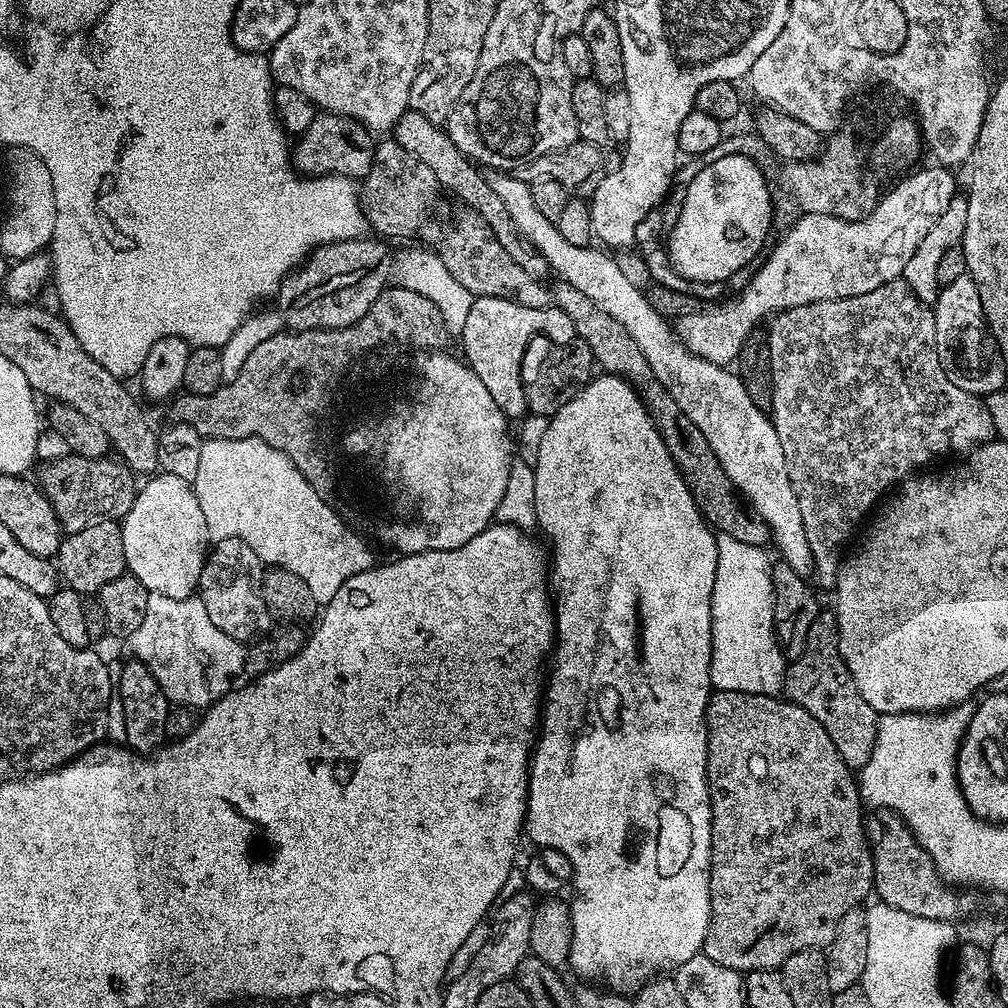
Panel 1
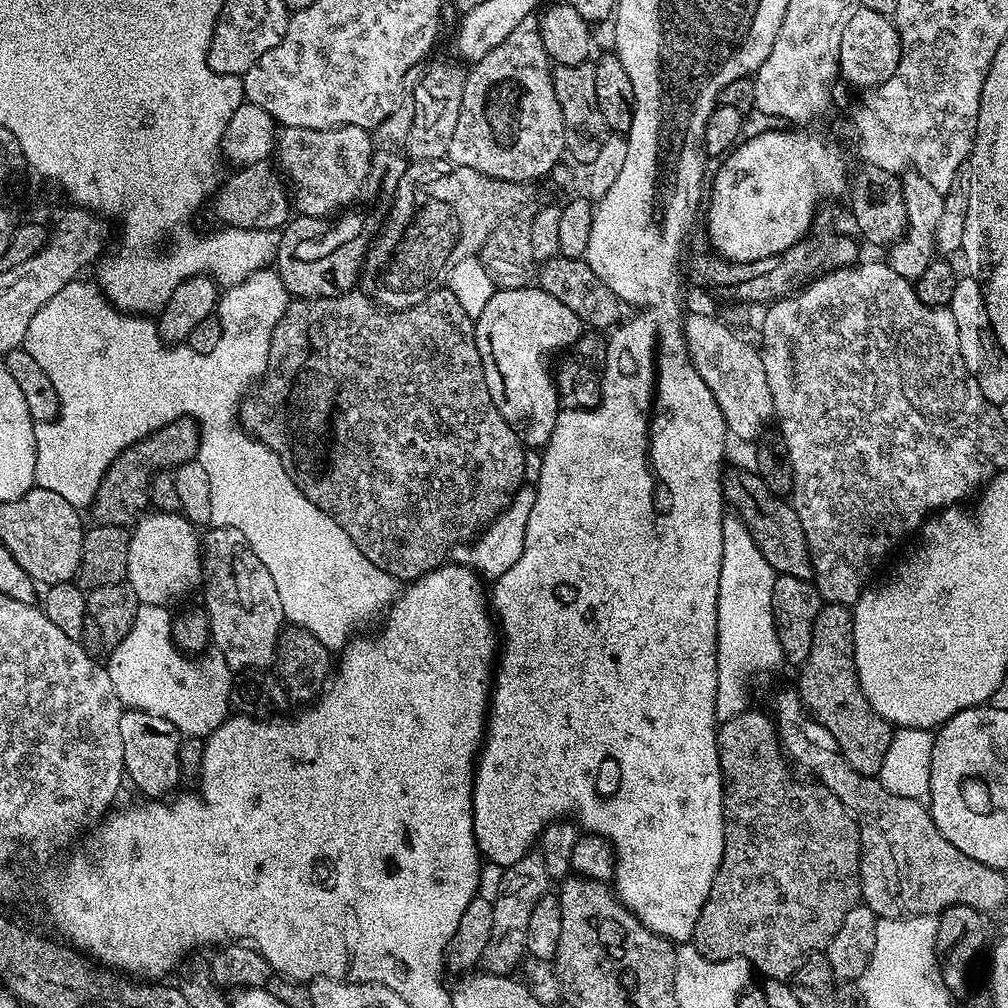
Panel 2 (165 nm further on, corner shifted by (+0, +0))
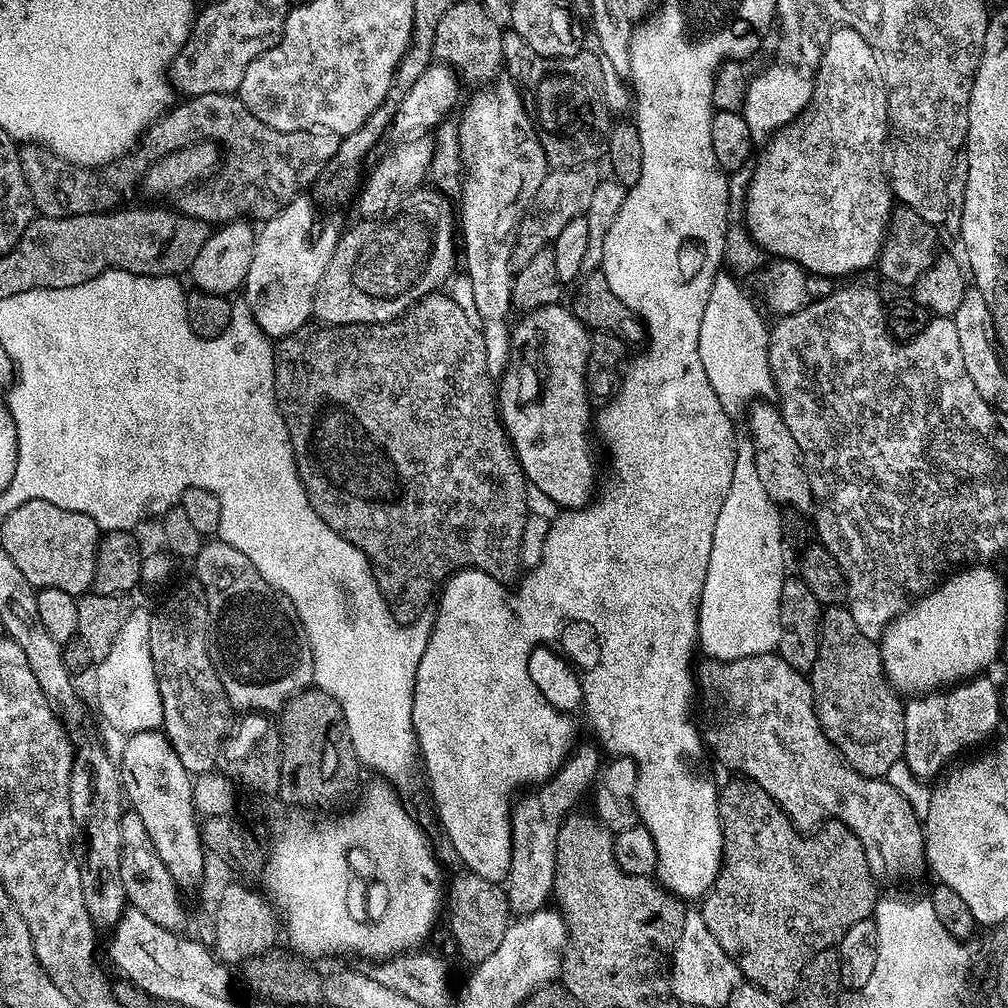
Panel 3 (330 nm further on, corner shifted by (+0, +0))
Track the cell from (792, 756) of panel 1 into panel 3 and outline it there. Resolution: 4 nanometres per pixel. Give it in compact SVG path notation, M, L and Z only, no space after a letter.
M732 778L732 781L725 788L723 785L719 789L716 805L718 806L720 830L723 836L723 859L720 872L716 875L716 881L702 897L704 921L706 926L710 926L710 934L714 934L718 946L722 946L722 950L726 950L732 955L732 959L740 967L741 977L747 983L757 984L762 990L766 990L772 996L777 996L782 1001L791 1001L796 994L796 984L800 980L800 971L806 966L806 962L810 962L810 958L814 958L814 954L818 954L822 950L836 948L841 938L846 934L846 930L850 930L850 926L854 926L854 922L862 922L875 913L878 899L878 893L876 893L877 877L872 875L870 866L866 862L866 854L862 850L862 842L858 842L854 830L850 830L840 820L828 818L815 830L801 834L794 827L792 821L788 819L786 813L751 780Z

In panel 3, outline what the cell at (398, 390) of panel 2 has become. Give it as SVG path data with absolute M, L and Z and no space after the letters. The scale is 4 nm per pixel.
M437 290L431 296L416 301L403 316L390 320L387 324L342 324L336 327L315 326L316 328L305 326L285 336L274 348L278 368L282 373L282 411L288 422L288 433L292 435L296 469L304 489L308 491L308 501L311 502L312 509L339 536L362 550L372 566L382 598L392 611L393 618L400 624L412 624L424 608L429 607L434 589L445 579L449 570L476 568L490 574L502 585L515 585L522 576L520 543L530 513L530 488L498 419L498 404L494 399L493 385L492 388L488 385L490 377L486 370L486 350L482 346L477 321L467 316L462 306L452 300L451 295L444 293L443 296L442 293L443 291Z

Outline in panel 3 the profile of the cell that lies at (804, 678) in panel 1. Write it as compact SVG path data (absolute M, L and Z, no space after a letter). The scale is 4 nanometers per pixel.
M825 607L820 617L818 658L810 673L820 729L854 771L884 778L904 755L904 704L887 679L876 680L880 671L879 647L854 626L847 607Z

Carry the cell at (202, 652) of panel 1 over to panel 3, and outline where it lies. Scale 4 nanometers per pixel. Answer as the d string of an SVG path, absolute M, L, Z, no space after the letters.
M133 607L126 622L122 622L122 630L118 630L118 638L114 638L114 646L110 646L110 654L95 665L96 704L105 722L123 734L154 732L164 723L154 658L150 654L149 615L147 607Z

